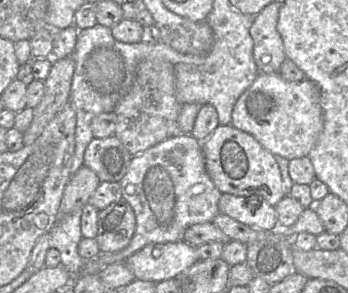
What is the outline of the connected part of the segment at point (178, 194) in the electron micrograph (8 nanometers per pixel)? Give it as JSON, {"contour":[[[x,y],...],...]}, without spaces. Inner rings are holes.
{"contour":[[[191,134],[165,141],[134,155],[125,176],[119,182],[122,199],[133,208],[136,230],[129,245],[112,253],[99,253],[84,261],[77,277],[98,274],[115,262],[124,262],[147,245],[183,241],[186,229],[194,224],[212,222],[220,213],[221,192],[210,178],[205,165],[202,143]]]}

